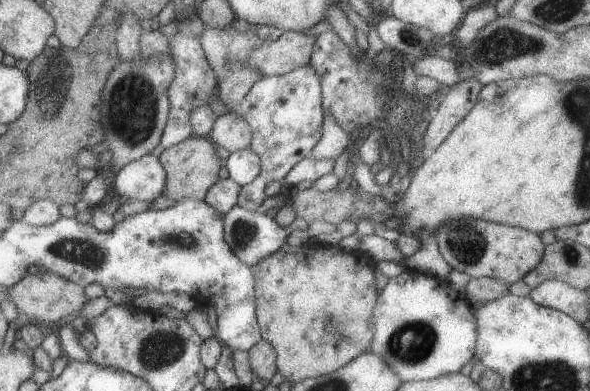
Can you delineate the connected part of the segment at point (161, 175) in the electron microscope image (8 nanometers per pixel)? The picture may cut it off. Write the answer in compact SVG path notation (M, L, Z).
M143 155L116 171L112 189L117 197L127 201L152 201L166 185L166 174L158 158Z

